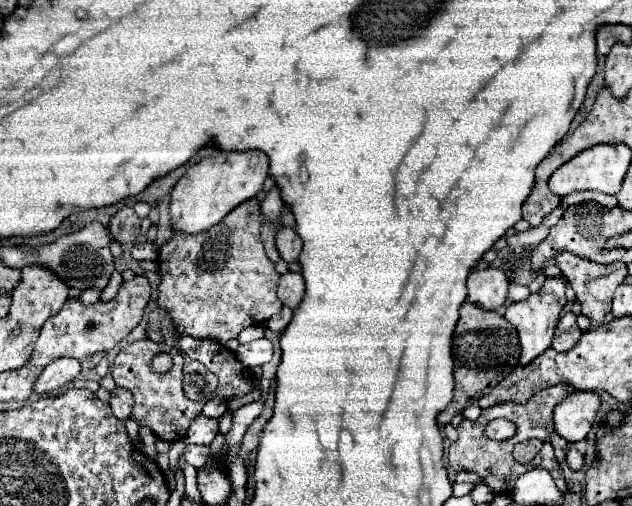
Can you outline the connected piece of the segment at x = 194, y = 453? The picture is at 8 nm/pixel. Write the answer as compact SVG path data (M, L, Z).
M188 445L188 447L184 449L184 459L186 459L190 465L194 465L196 469L206 463L208 455L210 455L210 449L208 449L206 445Z

